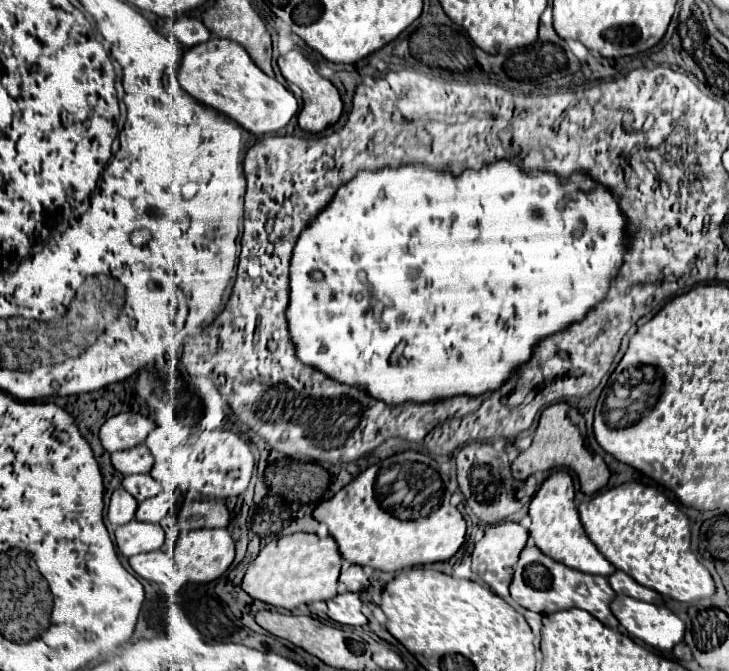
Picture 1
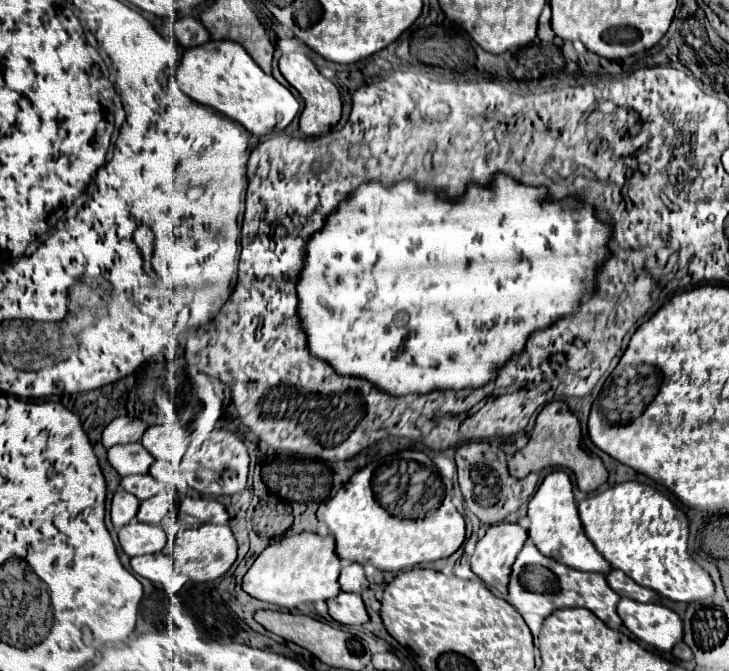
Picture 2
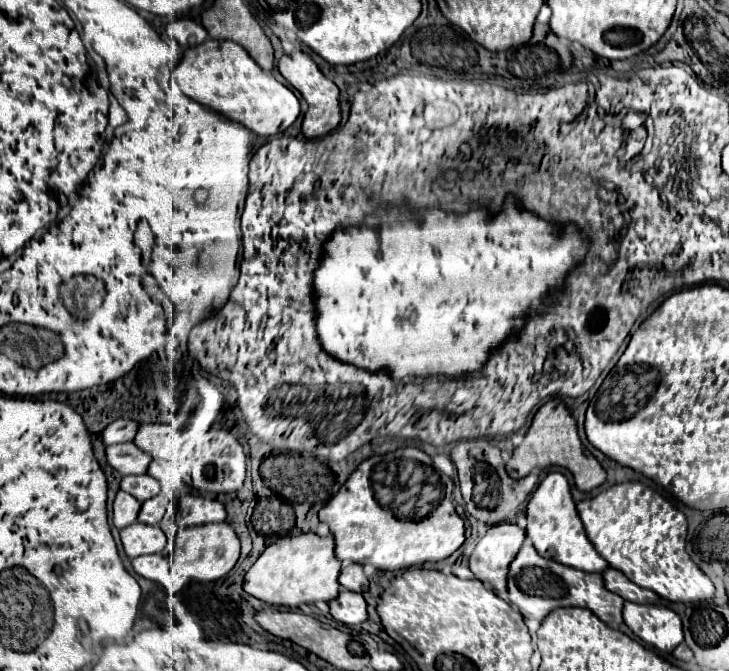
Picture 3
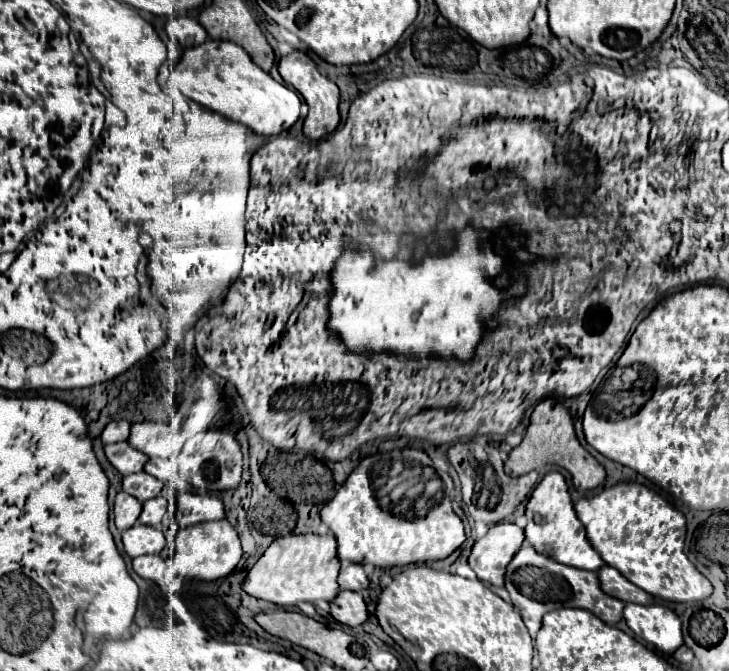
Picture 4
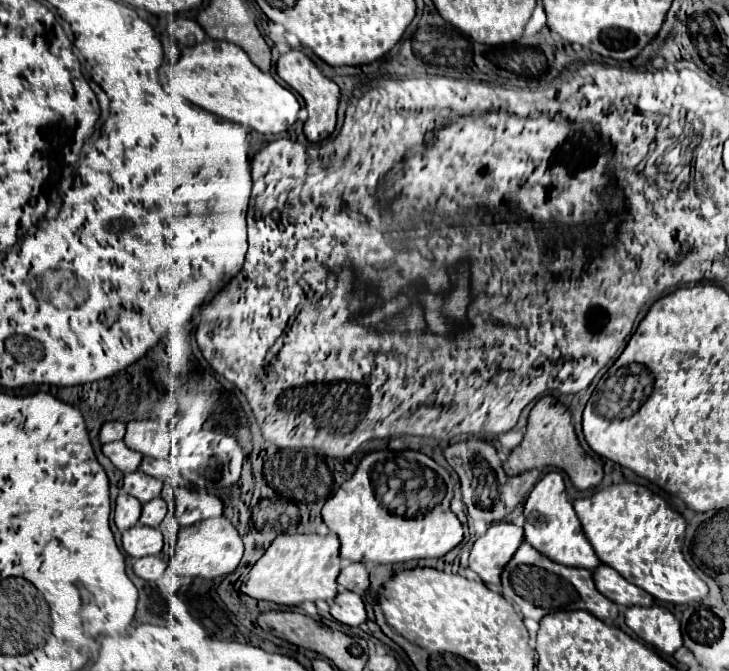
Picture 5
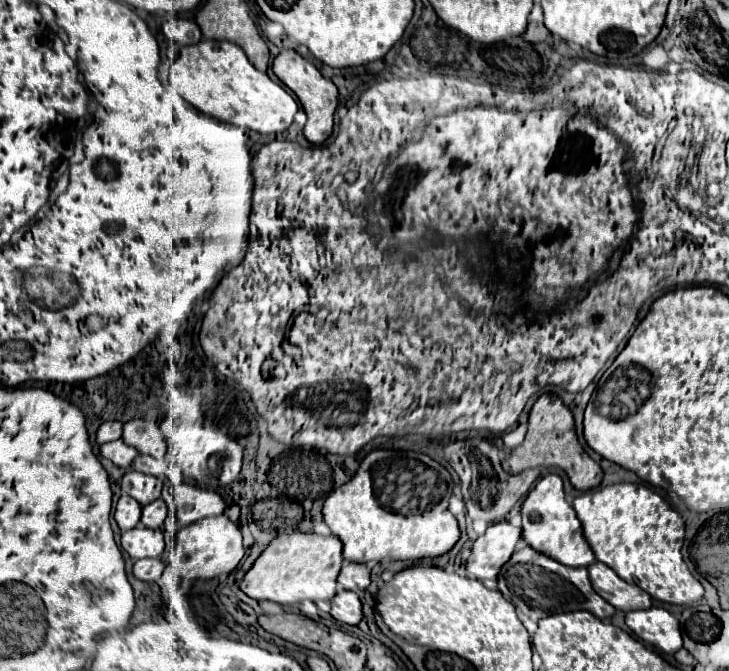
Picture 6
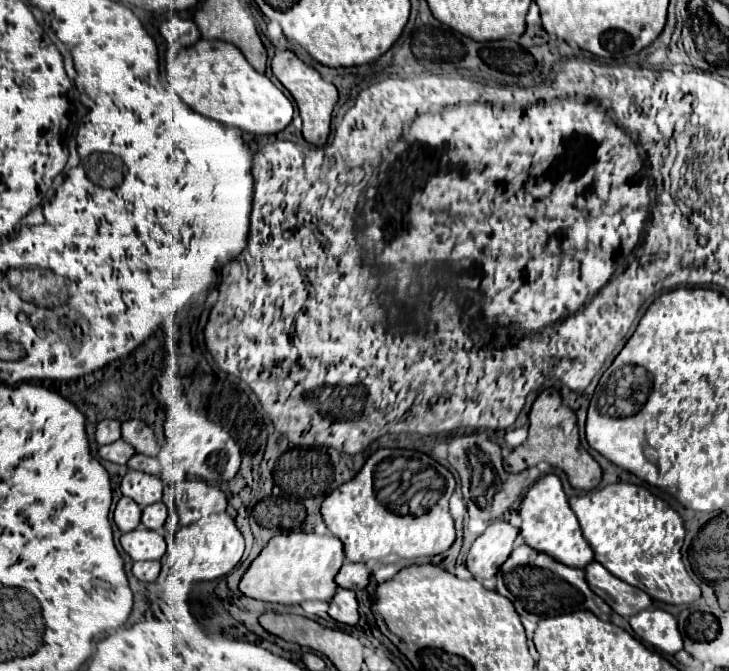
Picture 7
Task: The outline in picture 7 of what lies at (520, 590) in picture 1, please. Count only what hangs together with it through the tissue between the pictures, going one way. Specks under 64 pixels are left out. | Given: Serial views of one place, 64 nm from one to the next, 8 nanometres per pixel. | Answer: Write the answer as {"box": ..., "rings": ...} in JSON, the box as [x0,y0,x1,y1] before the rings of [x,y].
{"box":[496,544,612,622],"rings":[[[526,544],[514,548],[510,558],[500,566],[496,574],[496,592],[506,596],[514,604],[516,612],[532,622],[576,610],[590,610],[596,616],[612,612],[612,608],[590,590],[584,570],[564,566],[562,562],[556,562],[552,556],[536,552]]]}

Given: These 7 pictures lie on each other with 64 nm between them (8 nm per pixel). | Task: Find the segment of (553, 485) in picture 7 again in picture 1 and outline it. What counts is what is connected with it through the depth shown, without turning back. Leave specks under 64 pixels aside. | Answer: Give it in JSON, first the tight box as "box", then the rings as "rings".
{"box":[528,470,616,578],"rings":[[[558,470],[558,472],[552,472],[544,480],[544,484],[540,486],[540,490],[536,492],[536,496],[530,502],[528,514],[532,518],[530,536],[534,538],[536,546],[544,554],[554,558],[556,562],[562,562],[562,564],[566,564],[574,570],[586,572],[586,574],[600,574],[606,578],[612,576],[612,572],[616,572],[616,568],[598,552],[598,548],[592,544],[588,534],[584,532],[584,526],[578,518],[578,508],[574,502],[574,482],[568,472]]]}

